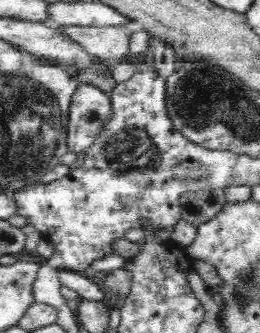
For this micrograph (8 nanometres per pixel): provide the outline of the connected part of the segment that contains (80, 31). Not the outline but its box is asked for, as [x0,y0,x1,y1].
[57,26,135,67]

